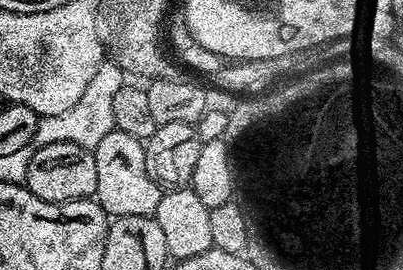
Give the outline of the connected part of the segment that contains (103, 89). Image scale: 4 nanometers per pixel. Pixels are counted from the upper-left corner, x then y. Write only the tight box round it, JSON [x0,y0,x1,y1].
[32,60,126,150]

